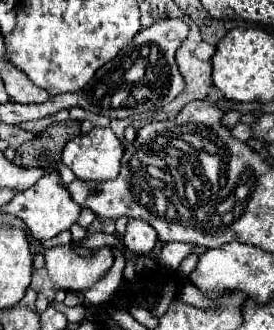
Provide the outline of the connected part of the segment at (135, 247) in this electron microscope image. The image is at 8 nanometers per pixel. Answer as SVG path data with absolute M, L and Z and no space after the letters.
M131 219L127 223L127 231L123 239L125 247L141 255L141 253L149 253L155 247L155 243L157 243L157 231L149 223L145 223L143 219Z

